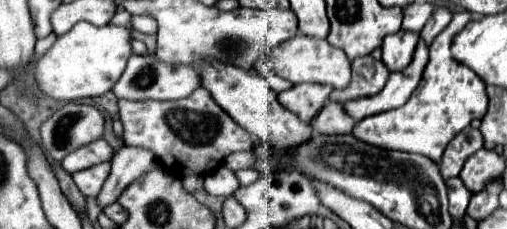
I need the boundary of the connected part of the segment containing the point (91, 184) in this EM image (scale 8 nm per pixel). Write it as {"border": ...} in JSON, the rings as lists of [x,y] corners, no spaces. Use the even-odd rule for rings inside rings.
{"border":[[[101,163],[101,165],[95,165],[91,169],[73,173],[73,181],[85,197],[97,197],[105,179],[109,177],[109,169],[111,169],[109,163]]]}

